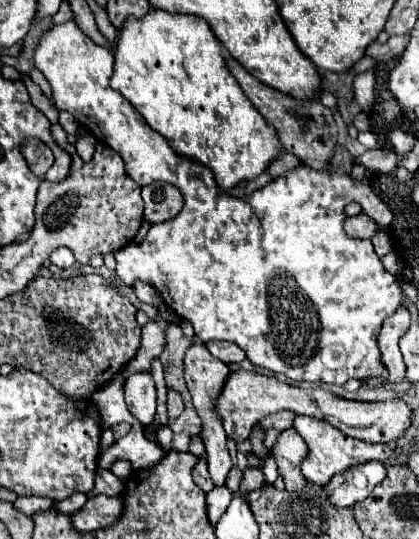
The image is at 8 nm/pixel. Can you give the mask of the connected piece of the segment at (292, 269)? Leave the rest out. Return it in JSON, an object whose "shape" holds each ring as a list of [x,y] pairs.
{"shape":[[[64,22],[60,26],[52,26],[40,40],[40,44],[36,46],[36,52],[34,52],[34,62],[36,62],[36,68],[46,76],[46,80],[50,82],[52,86],[52,94],[54,94],[54,102],[60,110],[66,110],[70,112],[88,132],[96,134],[96,138],[104,144],[108,144],[110,148],[114,148],[124,164],[126,164],[126,170],[128,174],[138,182],[138,184],[150,184],[150,182],[168,182],[168,184],[174,184],[180,188],[182,196],[184,196],[184,206],[182,210],[172,218],[172,220],[166,220],[164,224],[152,224],[152,228],[148,230],[144,242],[136,244],[126,244],[122,250],[118,250],[114,256],[116,256],[116,274],[118,278],[122,280],[124,286],[132,288],[138,280],[144,282],[144,284],[150,284],[154,286],[160,294],[170,296],[172,300],[172,310],[178,312],[184,320],[188,320],[192,326],[194,326],[194,332],[196,336],[202,338],[202,342],[210,342],[210,340],[228,340],[228,342],[234,342],[238,344],[244,352],[246,352],[246,358],[260,366],[260,368],[266,368],[270,372],[278,372],[278,374],[284,374],[288,376],[290,380],[294,382],[324,382],[324,384],[338,384],[338,386],[344,386],[350,378],[356,378],[356,380],[368,380],[368,378],[386,378],[388,370],[382,362],[382,354],[378,350],[378,332],[382,328],[382,322],[386,318],[390,318],[398,306],[402,306],[402,290],[400,286],[396,284],[396,276],[392,276],[380,262],[380,258],[376,256],[374,248],[372,248],[372,242],[370,240],[354,240],[354,238],[348,238],[346,232],[344,232],[344,220],[346,220],[346,214],[344,214],[344,208],[350,204],[350,202],[358,202],[362,206],[362,210],[366,212],[367,216],[374,218],[378,224],[392,224],[394,222],[394,212],[388,210],[388,206],[374,194],[374,190],[368,186],[368,184],[362,184],[358,180],[354,180],[344,168],[334,168],[334,166],[328,166],[324,170],[314,170],[310,168],[308,164],[300,164],[288,172],[284,172],[282,176],[278,176],[276,180],[272,180],[268,186],[256,190],[254,194],[248,194],[244,198],[234,198],[230,194],[226,194],[224,190],[218,188],[216,180],[214,180],[214,174],[210,168],[206,168],[204,164],[200,162],[194,162],[192,158],[186,158],[186,156],[180,156],[178,152],[174,152],[170,148],[170,144],[166,142],[164,136],[160,136],[158,132],[154,132],[146,122],[144,118],[138,114],[138,110],[134,110],[134,106],[122,98],[122,94],[118,94],[116,90],[110,88],[108,80],[112,76],[112,66],[114,66],[114,56],[108,48],[104,46],[98,46],[90,36],[86,36],[76,22]]]}

